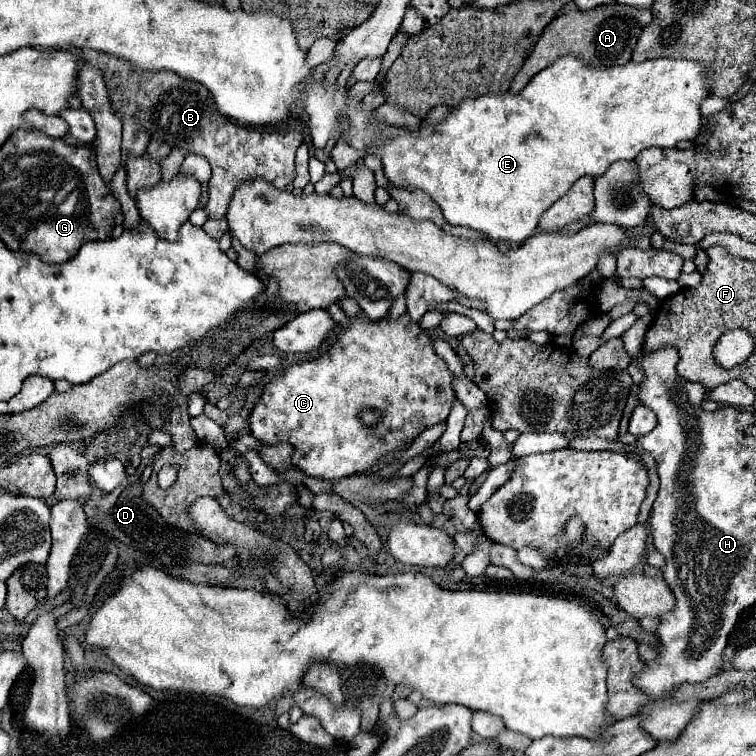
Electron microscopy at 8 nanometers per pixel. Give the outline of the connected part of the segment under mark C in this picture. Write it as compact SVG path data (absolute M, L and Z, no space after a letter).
M409 315L379 321L363 321L357 317L337 335L327 351L293 363L285 373L265 385L261 401L249 419L251 435L265 445L291 443L295 447L293 463L305 475L327 481L349 477L399 451L405 441L415 439L423 429L443 423L455 397L451 383L453 373L447 369L445 359L433 351L429 335L421 331Z

